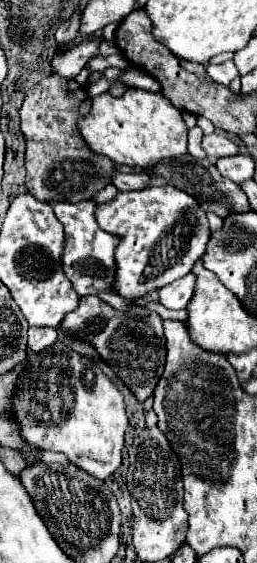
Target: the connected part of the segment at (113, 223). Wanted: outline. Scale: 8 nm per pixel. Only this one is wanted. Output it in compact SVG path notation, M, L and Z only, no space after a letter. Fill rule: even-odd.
M168 185L122 191L114 199L100 203L94 215L98 227L120 237L114 251L116 271L112 289L126 301L140 299L148 291L162 289L188 275L194 263L204 255L210 237L206 211L200 209L194 197Z

